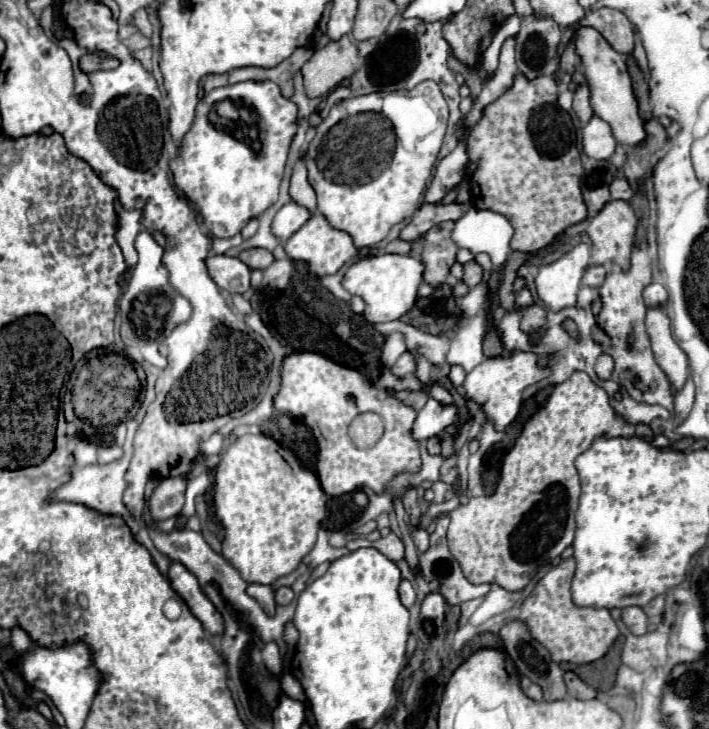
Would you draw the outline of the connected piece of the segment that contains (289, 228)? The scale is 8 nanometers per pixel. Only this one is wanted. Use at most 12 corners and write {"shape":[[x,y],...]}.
{"shape":[[295,202],[273,218],[273,234],[285,242],[311,212]]}

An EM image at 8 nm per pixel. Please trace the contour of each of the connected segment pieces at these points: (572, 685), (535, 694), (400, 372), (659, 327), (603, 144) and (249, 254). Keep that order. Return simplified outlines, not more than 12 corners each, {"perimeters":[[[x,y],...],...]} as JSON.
{"perimeters":[[[565,672],[569,694],[577,700],[591,700],[597,692],[575,672]],[[521,676],[521,690],[541,702],[543,692],[529,678]],[[407,350],[391,366],[395,376],[413,374],[417,368],[415,352]],[[663,308],[647,310],[653,356],[673,390],[691,378]],[[593,116],[583,128],[583,152],[595,160],[613,156],[609,124]],[[251,248],[237,256],[251,270],[265,270],[273,254],[263,248]]]}

